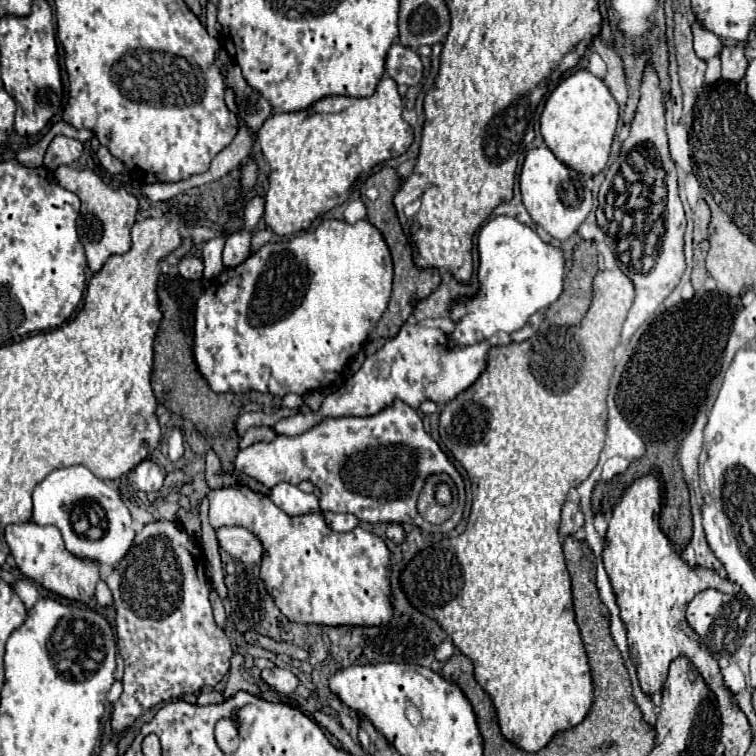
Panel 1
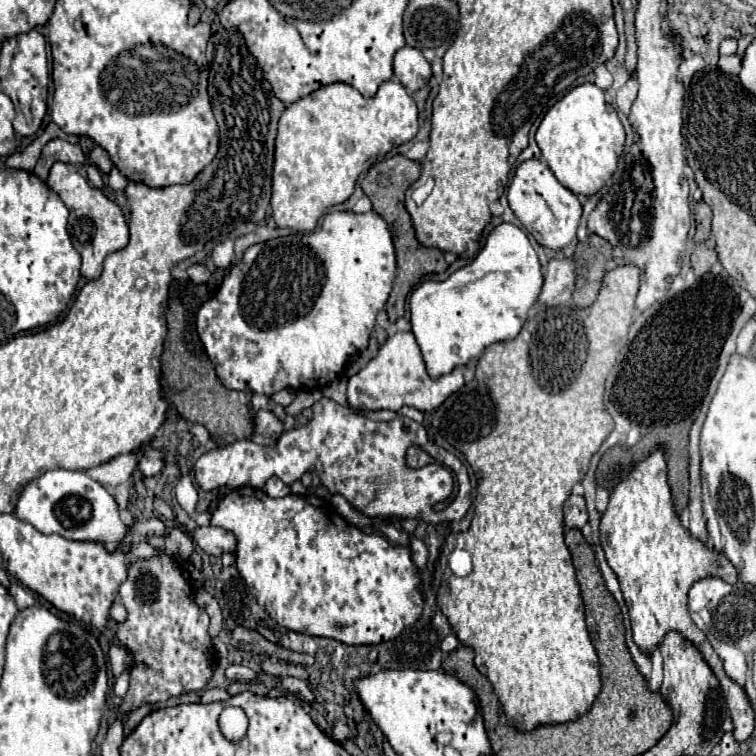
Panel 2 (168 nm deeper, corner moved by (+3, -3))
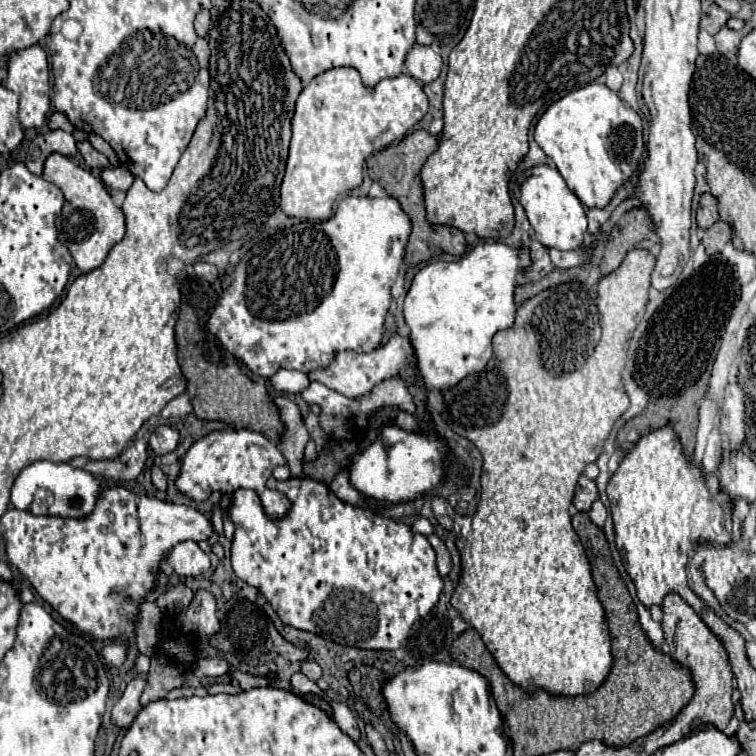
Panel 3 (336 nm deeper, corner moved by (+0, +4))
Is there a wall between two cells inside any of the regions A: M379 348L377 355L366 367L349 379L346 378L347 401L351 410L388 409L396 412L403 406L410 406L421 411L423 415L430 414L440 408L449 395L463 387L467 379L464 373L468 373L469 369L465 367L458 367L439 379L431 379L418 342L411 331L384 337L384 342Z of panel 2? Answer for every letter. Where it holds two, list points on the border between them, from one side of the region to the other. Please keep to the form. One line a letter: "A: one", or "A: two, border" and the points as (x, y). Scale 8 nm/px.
A: one

